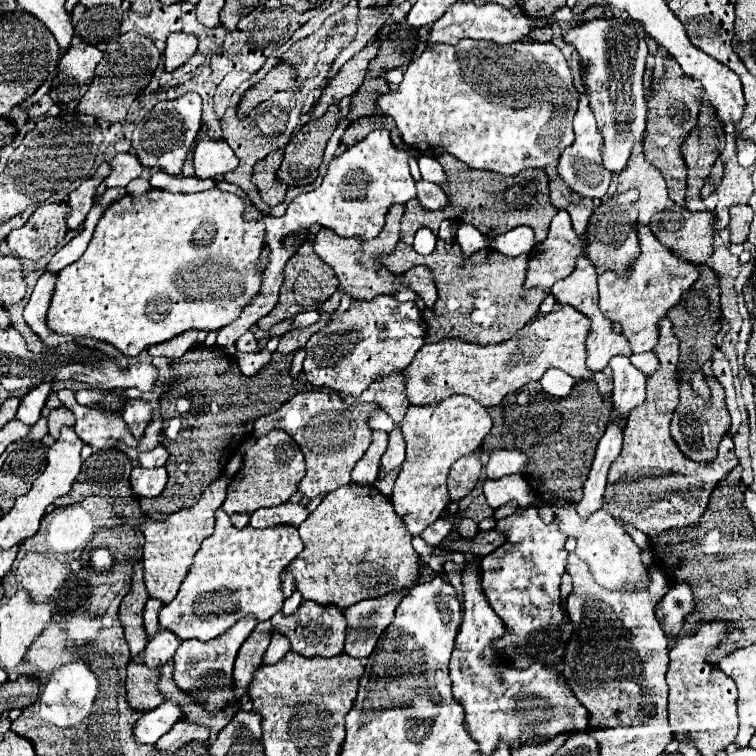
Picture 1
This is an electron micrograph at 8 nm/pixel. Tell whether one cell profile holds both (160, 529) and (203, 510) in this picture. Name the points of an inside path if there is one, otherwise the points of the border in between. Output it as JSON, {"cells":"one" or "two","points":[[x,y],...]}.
{"cells":"one","points":[[161,531],[164,538]]}

